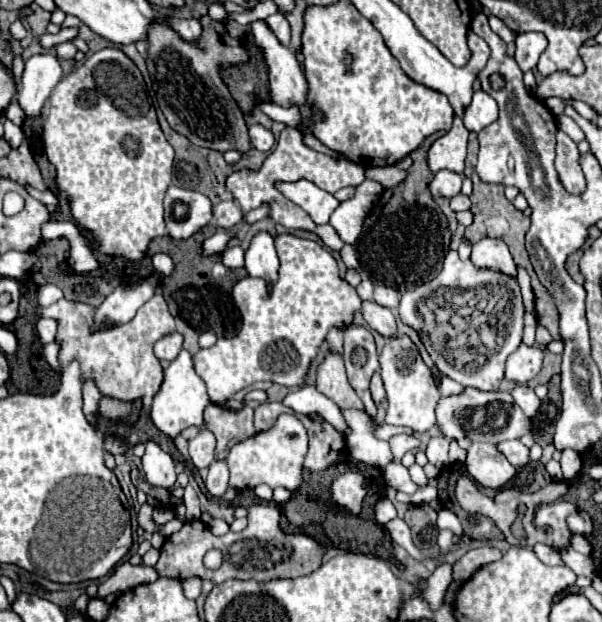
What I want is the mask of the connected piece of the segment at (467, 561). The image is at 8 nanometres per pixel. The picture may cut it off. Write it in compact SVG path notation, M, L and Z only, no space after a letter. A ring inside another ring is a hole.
M482 546L482 548L472 548L468 550L454 566L452 566L452 584L450 590L456 590L460 582L468 580L484 562L500 560L502 552L492 546Z

